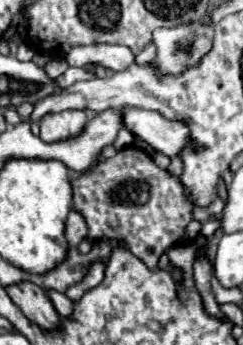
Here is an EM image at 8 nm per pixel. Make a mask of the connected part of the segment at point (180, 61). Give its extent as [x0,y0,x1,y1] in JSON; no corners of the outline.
[151,21,213,75]

